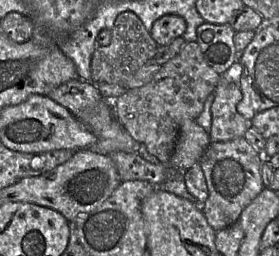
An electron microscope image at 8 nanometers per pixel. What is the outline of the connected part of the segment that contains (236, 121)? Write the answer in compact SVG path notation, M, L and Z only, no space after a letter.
M220 79L214 93L209 134L211 142L230 141L244 137L251 121L245 119L237 111L237 105L243 97L240 86Z

